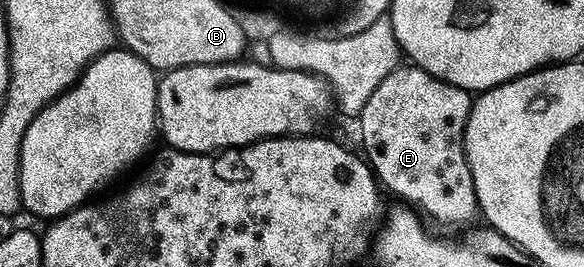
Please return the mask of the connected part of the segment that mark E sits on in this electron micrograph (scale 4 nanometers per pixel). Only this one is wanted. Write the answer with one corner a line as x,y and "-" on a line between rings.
402,64
380,81
364,104
360,115
362,122
360,150
378,182
386,190
390,189
396,197
403,198
406,201
403,203
409,204
419,215
427,219
435,218
446,226
462,226
476,217
473,209
458,210
458,198
468,200
474,198
472,172
468,168
464,148
464,132
471,105
471,91
448,84
424,72
419,66

